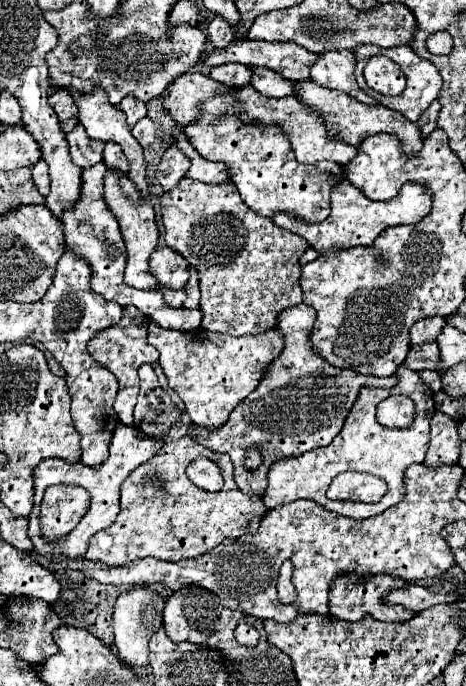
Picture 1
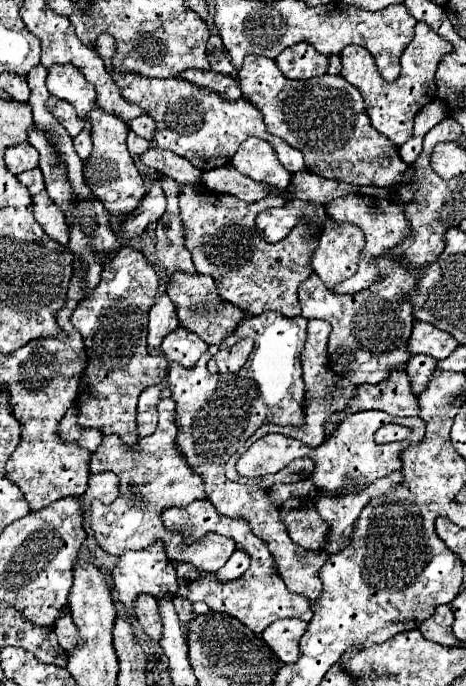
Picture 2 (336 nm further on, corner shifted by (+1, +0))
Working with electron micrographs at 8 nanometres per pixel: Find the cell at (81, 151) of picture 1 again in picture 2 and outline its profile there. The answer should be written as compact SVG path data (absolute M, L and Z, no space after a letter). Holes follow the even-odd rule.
M85 128L79 136L75 136L73 138L73 146L75 146L79 158L81 160L87 160L91 156L91 130Z

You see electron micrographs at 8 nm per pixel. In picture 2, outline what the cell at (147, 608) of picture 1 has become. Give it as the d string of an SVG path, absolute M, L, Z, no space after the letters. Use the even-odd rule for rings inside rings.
M153 544L145 550L129 550L129 552L123 552L119 556L119 562L117 566L113 568L113 586L119 594L119 602L127 608L129 616L135 618L135 602L137 602L137 596L141 594L151 594L155 598L163 598L167 594L173 594L173 590L177 590L177 572L175 572L175 566L171 566L165 558L165 548L163 544Z

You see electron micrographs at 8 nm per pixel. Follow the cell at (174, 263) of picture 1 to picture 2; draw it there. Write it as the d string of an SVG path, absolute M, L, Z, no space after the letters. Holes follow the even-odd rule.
M163 292L155 298L155 304L151 306L151 312L149 312L149 336L147 336L149 350L153 352L161 344L161 340L169 332L173 332L173 328L177 328L177 326L179 326L177 308L169 300L167 292Z

